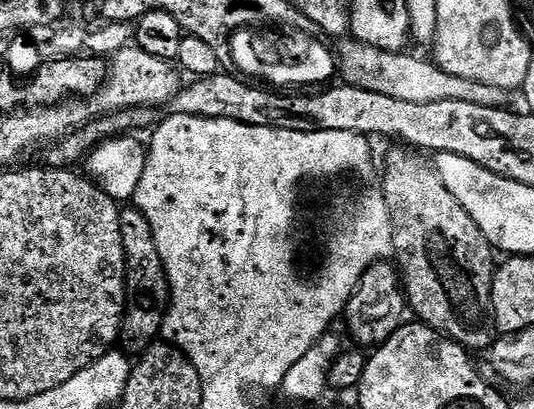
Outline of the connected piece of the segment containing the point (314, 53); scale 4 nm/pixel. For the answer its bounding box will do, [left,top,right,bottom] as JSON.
[229,29,337,88]

